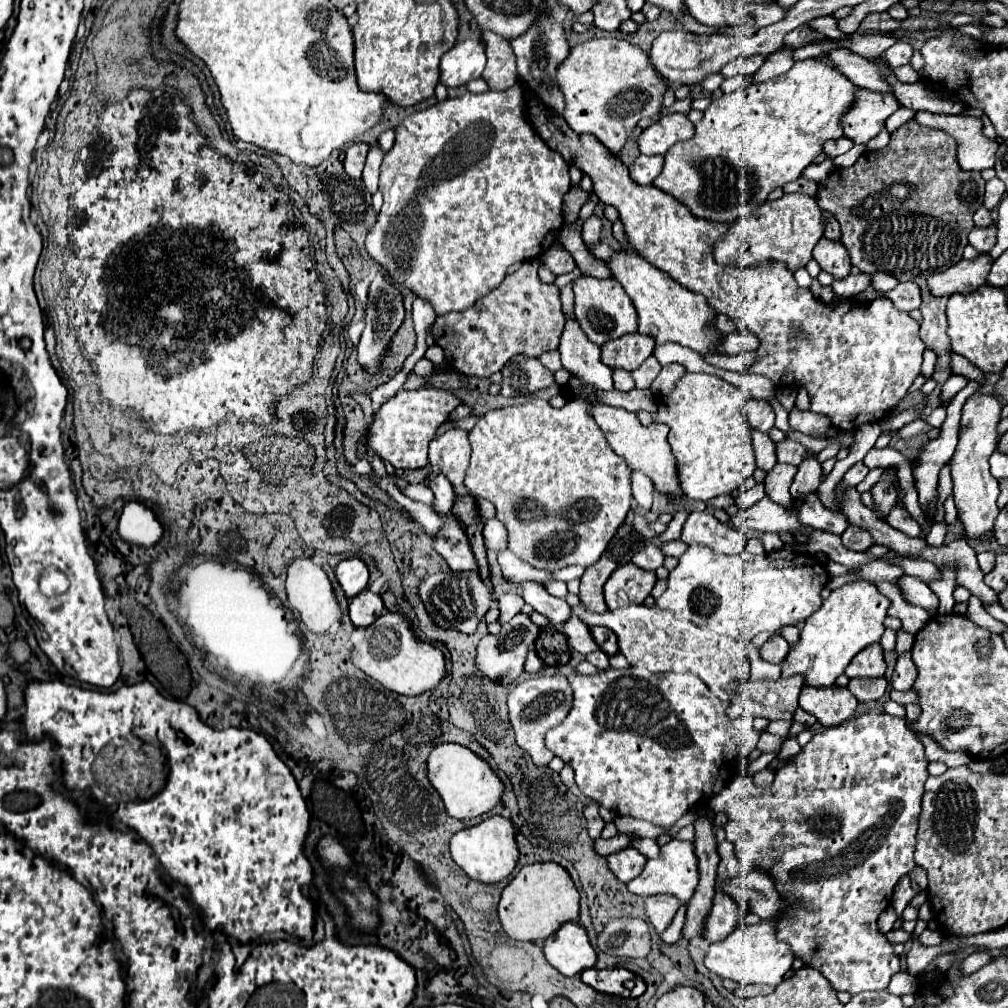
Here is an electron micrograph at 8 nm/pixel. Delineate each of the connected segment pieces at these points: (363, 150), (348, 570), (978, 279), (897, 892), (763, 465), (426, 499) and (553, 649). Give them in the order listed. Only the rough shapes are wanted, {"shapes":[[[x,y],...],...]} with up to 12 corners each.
{"shapes":[[[354,143],[346,149],[344,169],[362,177],[368,145]],[[358,557],[334,569],[346,599],[368,583],[368,569]],[[986,253],[928,277],[934,297],[972,293],[986,283]],[[910,877],[900,879],[892,903],[898,918],[916,891]],[[752,429],[756,466],[776,465],[774,441]],[[406,485],[400,489],[406,497],[432,505],[428,485]],[[546,625],[536,639],[544,665],[570,659],[566,637]]]}

